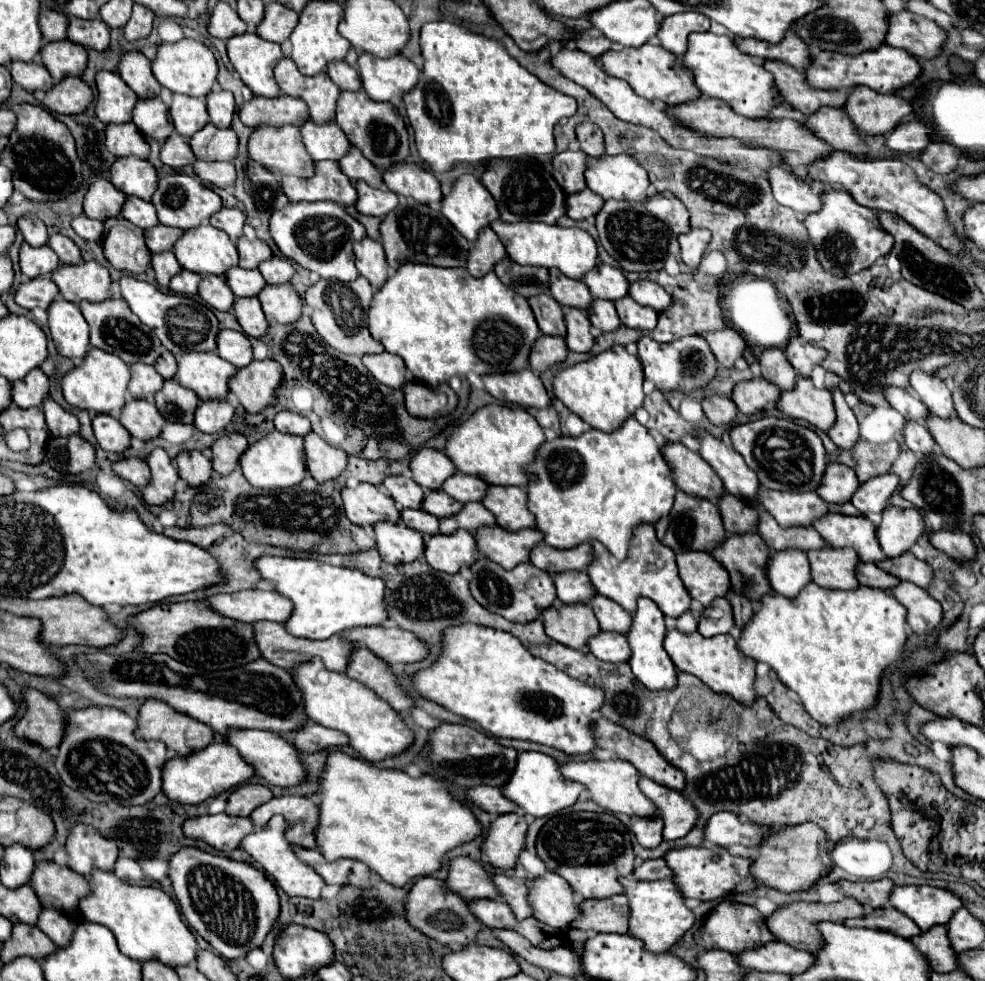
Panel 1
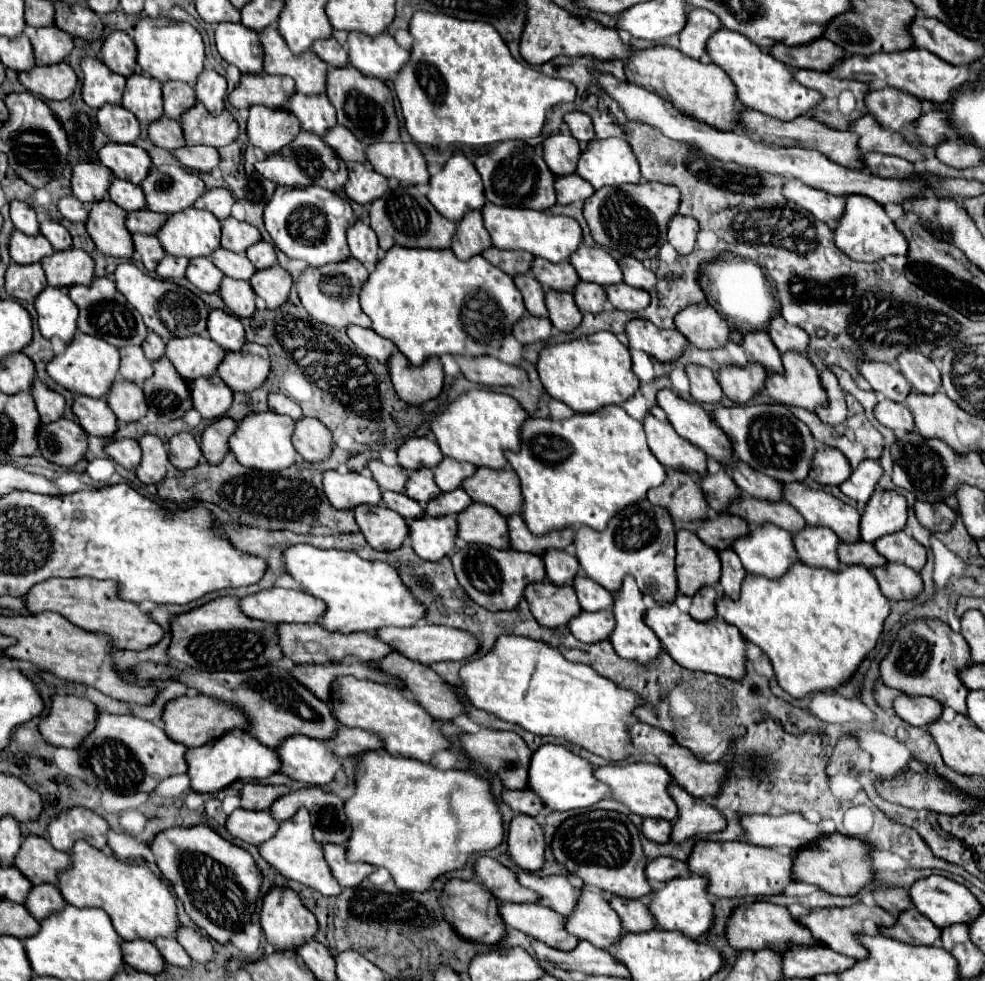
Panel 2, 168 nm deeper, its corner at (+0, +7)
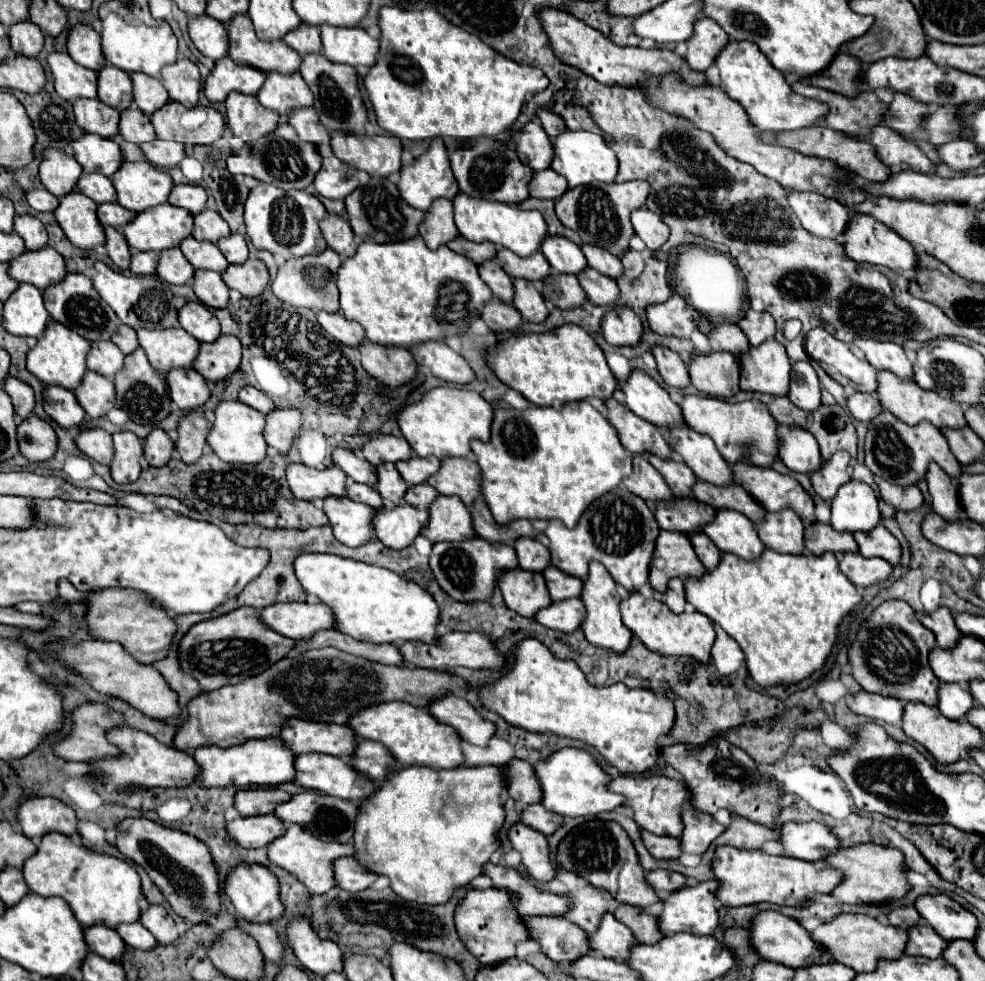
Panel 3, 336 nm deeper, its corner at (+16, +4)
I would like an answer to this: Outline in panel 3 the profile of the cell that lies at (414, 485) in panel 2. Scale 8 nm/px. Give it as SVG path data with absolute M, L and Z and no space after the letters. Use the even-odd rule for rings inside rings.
M394 464L378 466L378 492L388 504L402 504L404 492L408 492L408 484L404 484L404 478L396 472Z

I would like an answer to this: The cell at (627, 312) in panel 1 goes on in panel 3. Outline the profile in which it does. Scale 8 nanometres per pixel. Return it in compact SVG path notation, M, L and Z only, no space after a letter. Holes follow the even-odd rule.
M586 268L584 272L578 274L580 286L584 288L588 300L596 306L614 306L618 296L620 296L620 288L616 284L616 280L602 276L600 272Z

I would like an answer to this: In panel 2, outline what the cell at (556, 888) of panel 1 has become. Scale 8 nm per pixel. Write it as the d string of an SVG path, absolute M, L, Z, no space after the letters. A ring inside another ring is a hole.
M590 887L582 889L580 905L568 915L568 933L590 941L594 947L610 951L618 939L626 933L616 911L608 905L602 893L594 893Z

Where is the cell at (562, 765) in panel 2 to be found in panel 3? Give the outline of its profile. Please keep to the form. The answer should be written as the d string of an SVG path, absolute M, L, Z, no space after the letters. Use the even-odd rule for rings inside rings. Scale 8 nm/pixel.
M556 750L546 760L534 766L534 774L542 786L542 806L560 816L590 816L604 810L614 810L624 802L620 794L606 790L610 778L586 750Z

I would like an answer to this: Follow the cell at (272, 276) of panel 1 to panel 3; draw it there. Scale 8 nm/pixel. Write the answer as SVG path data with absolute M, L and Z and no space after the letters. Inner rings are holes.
M232 234L230 238L220 240L218 248L230 264L244 264L244 260L248 260L248 246L246 246L244 236L240 234Z

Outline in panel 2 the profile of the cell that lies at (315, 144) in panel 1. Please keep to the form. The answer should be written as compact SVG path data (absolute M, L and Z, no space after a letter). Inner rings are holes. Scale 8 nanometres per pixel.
M296 91L288 99L288 109L298 117L302 129L308 129L320 137L336 123L336 109L328 101L326 93L304 95Z

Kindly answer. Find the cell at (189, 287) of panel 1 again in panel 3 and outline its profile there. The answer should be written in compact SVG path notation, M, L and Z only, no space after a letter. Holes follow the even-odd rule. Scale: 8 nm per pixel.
M134 252L132 254L132 264L130 264L130 272L134 274L156 274L156 262L158 262L160 254L158 252Z

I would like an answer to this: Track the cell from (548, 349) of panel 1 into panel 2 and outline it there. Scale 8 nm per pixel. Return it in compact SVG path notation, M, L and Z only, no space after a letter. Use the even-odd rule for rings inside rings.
M524 315L514 327L512 327L512 335L520 341L520 343L536 343L536 341L548 341L552 331L552 323L548 321L548 317L534 317L534 315Z

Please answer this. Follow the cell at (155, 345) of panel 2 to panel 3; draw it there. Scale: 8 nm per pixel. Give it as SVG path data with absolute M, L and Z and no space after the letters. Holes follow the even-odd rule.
M120 326L116 330L116 334L112 336L112 342L124 352L124 354L132 354L140 344L138 344L138 336L136 336L136 330L132 330L130 326Z

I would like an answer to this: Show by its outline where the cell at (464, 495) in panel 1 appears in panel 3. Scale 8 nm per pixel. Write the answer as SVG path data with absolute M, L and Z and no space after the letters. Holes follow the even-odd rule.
M414 456L408 462L398 462L396 468L402 474L402 478L406 480L408 486L416 486L428 480L428 476L434 476L440 470L440 460L438 458L420 458Z

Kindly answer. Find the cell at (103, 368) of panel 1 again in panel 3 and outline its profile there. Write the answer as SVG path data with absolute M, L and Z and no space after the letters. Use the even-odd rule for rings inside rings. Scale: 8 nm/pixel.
M50 322L44 330L42 338L38 338L38 344L28 352L28 370L44 384L44 386L62 386L68 390L76 390L88 372L86 356L90 352L92 344L78 336L76 332L68 330L64 324Z

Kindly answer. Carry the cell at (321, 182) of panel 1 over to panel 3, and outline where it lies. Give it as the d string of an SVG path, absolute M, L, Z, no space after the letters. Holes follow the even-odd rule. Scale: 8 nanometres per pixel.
M280 122L276 132L268 134L256 142L244 144L238 154L228 158L228 170L232 174L252 176L260 182L274 184L282 190L292 190L292 188L306 190L306 186L310 186L314 182L314 176L320 170L320 166L322 166L322 158L320 158L316 146L302 142L288 122Z

